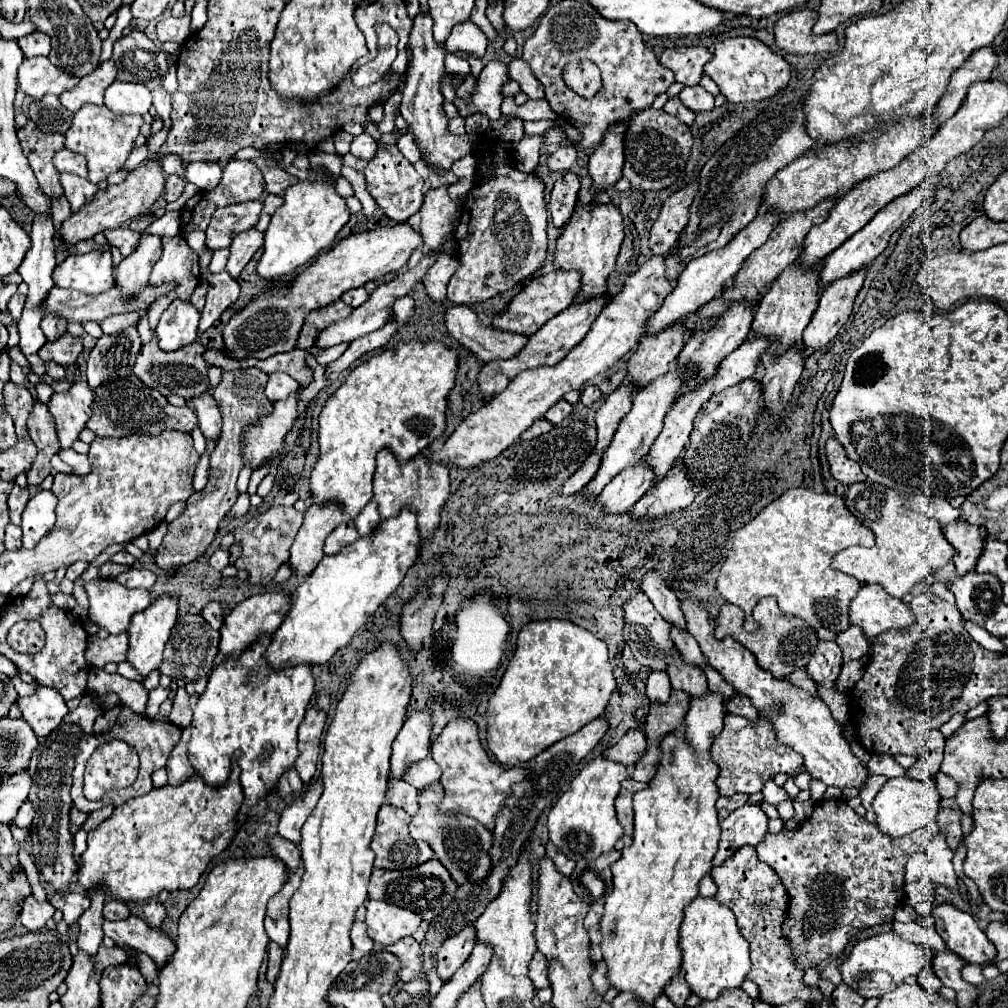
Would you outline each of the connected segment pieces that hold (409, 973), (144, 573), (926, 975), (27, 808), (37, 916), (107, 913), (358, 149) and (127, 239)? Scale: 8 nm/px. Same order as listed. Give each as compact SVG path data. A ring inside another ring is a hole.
M408 936L404 940L398 940L392 946L384 946L382 950L394 954L400 960L400 976L398 978L402 982L408 982L408 980L412 980L414 976L420 974L420 970L422 970L422 960L420 960L422 950L420 950L420 944L414 938Z
M130 568L128 572L118 574L116 582L120 582L126 588L146 588L146 590L150 590L156 582L156 574L146 570L146 568Z
M926 966L926 968L920 970L918 982L920 982L920 986L922 986L926 992L930 992L930 994L934 994L934 992L938 992L938 990L942 988L942 982L938 980L938 976L934 974L934 970L932 970L930 966Z
M26 800L26 802L20 806L18 816L14 818L14 822L16 822L16 826L20 826L20 828L30 828L32 818L34 818L34 808L32 808L32 802Z
M28 896L22 900L18 898L16 902L20 904L20 922L30 932L42 930L46 926L46 922L54 916L54 908L52 908L52 904L48 904L48 900L38 902L34 896Z
M112 900L104 906L104 918L106 920L122 920L122 918L128 918L128 916L130 916L130 910L120 900Z
M364 132L364 134L360 134L360 136L354 138L350 152L352 152L356 158L372 160L374 154L376 154L376 140L374 140L370 134Z
M114 228L114 230L104 230L104 236L106 236L108 244L116 246L116 248L122 252L122 256L132 254L132 248L136 248L138 238L140 238L140 234L138 234L138 232L132 232L130 228Z

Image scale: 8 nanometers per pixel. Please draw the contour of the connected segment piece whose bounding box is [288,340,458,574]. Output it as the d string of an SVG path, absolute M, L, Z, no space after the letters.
M406 340L356 366L348 374L346 382L328 398L320 414L320 430L318 430L320 456L310 476L310 488L316 500L306 510L300 532L296 534L294 544L290 548L288 564L292 566L294 572L310 574L316 568L316 564L322 560L322 544L326 536L342 522L352 522L358 516L358 512L364 508L364 504L368 504L368 500L372 498L374 458L378 450L388 448L394 452L394 456L400 462L408 462L408 458L420 454L420 450L428 448L428 444L444 432L448 394L456 384L456 372L458 372L458 354L448 346L444 346L442 342Z

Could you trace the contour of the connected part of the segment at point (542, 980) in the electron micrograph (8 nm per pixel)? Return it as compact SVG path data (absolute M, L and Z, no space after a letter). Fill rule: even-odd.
M540 952L534 954L532 962L530 962L530 972L528 972L532 986L536 990L540 988L548 988L548 966L544 964L544 956L540 956Z

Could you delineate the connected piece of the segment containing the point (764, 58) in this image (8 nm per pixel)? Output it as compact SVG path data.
M740 36L716 42L712 46L712 54L714 58L704 66L704 74L718 84L720 94L724 94L728 102L764 100L774 96L778 90L786 88L786 84L790 82L788 62L756 38Z

